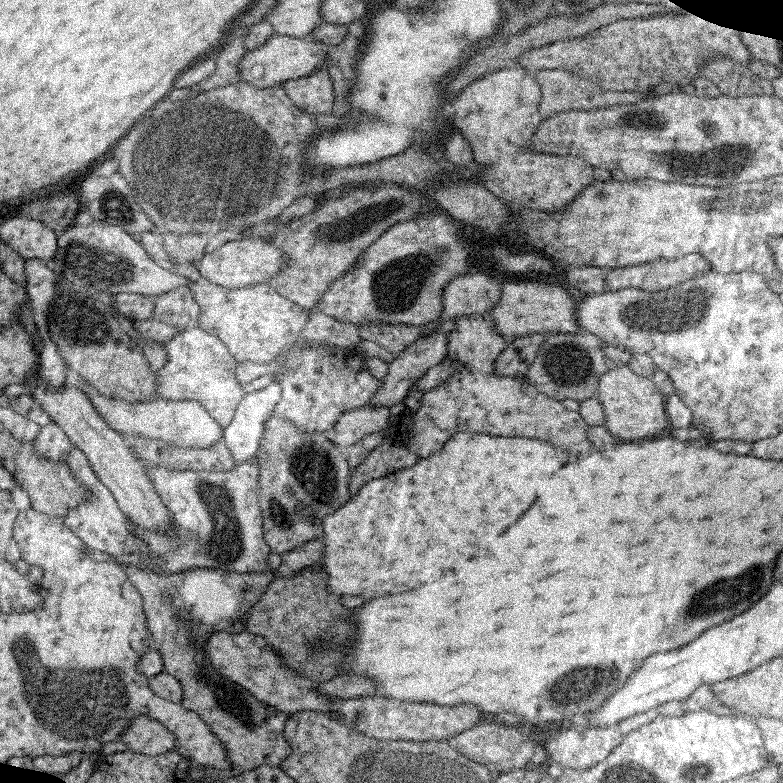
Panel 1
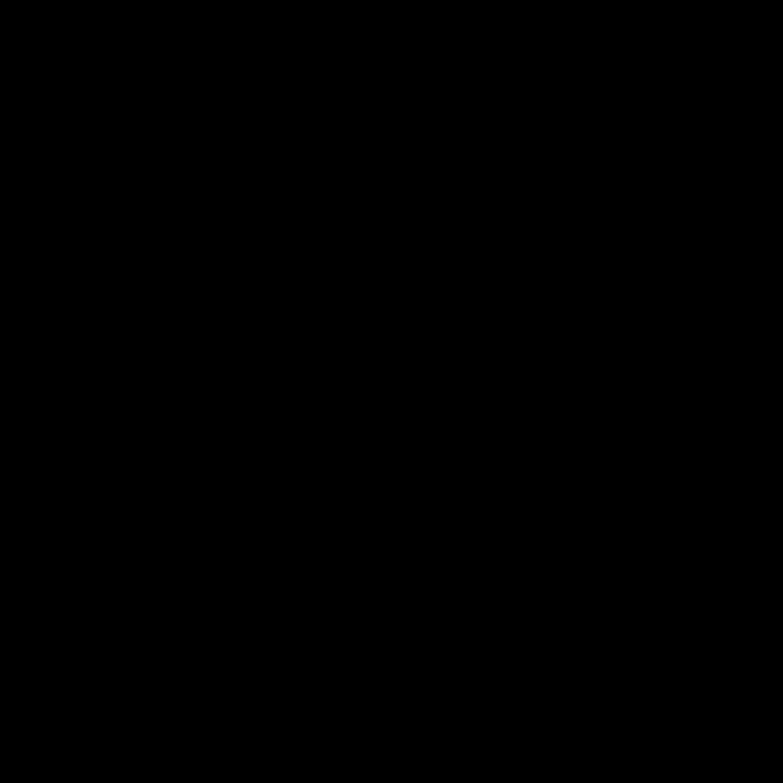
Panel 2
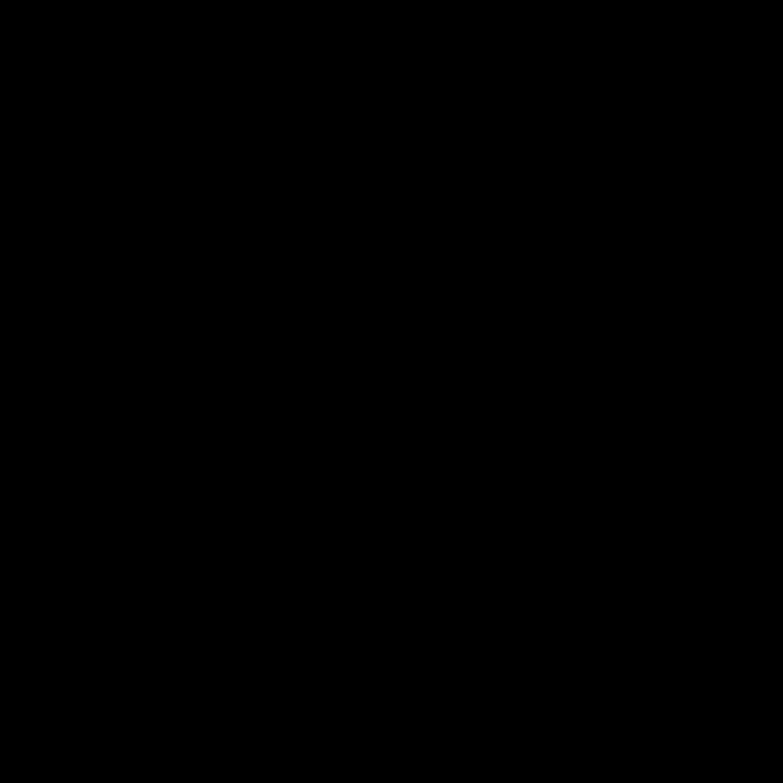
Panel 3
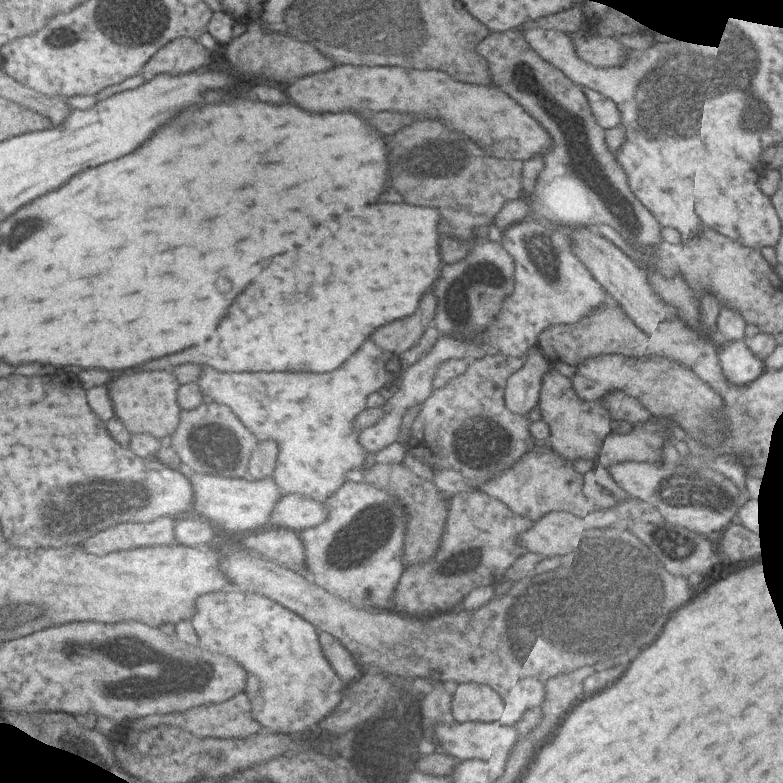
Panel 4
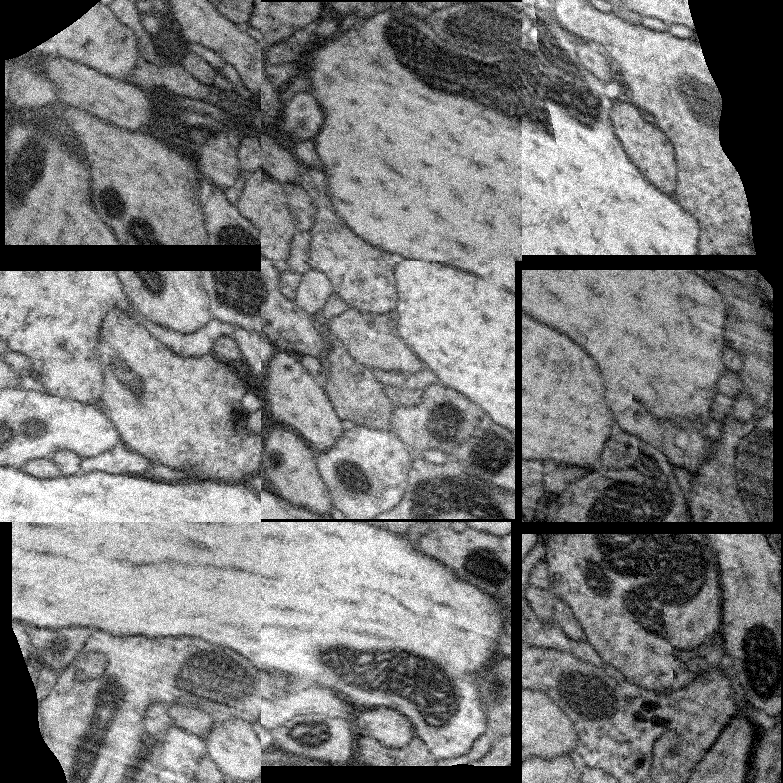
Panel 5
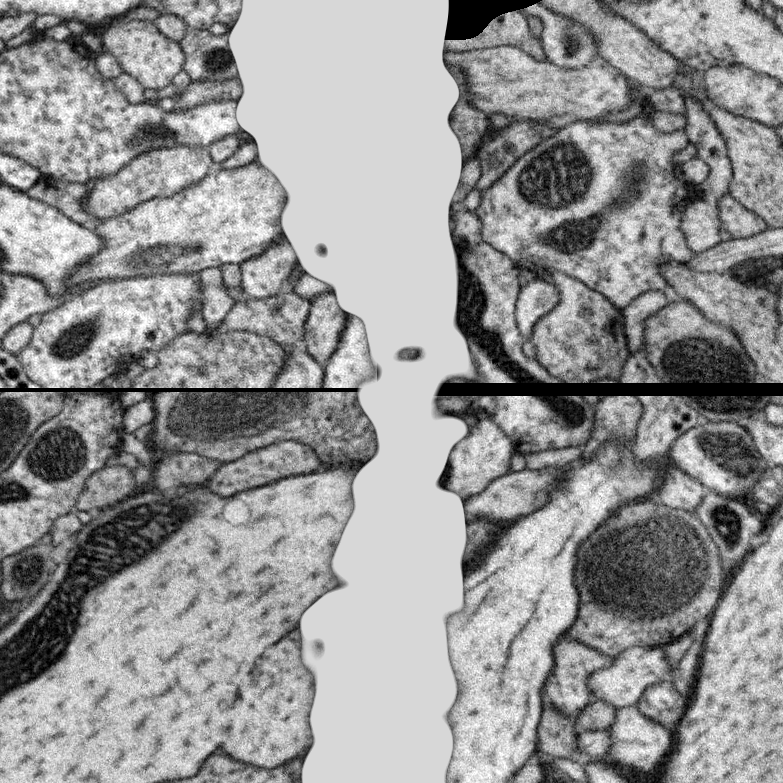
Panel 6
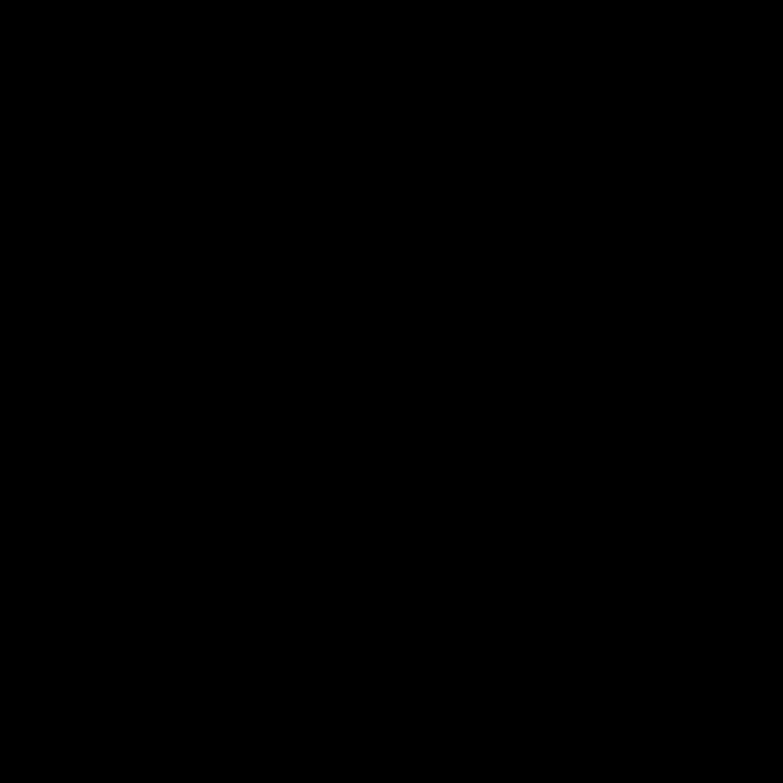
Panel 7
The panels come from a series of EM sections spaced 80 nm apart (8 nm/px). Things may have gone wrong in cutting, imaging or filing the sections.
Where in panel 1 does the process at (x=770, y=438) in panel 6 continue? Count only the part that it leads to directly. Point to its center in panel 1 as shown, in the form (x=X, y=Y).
(x=30, y=237)

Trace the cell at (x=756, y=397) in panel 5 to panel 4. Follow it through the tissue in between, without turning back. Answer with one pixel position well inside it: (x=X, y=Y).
(x=581, y=184)

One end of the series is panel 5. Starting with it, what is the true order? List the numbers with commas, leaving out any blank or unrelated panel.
5, 6, 1, 4

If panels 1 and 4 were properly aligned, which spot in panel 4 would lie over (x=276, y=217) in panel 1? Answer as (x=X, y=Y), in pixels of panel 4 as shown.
(x=507, y=580)

